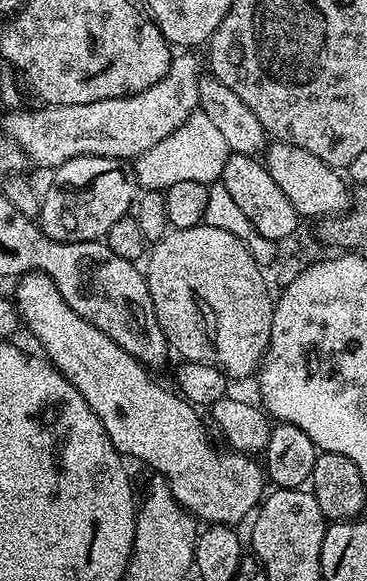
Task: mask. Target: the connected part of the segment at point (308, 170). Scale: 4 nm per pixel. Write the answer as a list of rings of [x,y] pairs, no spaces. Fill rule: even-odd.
[[[270,141],[263,151],[263,161],[271,180],[279,184],[283,196],[291,200],[291,208],[302,219],[320,220],[334,214],[344,214],[351,205],[351,190],[346,179],[341,178],[334,167],[327,165],[319,156],[311,156],[307,148],[292,146],[286,142]],[[346,186],[346,187],[345,187]]]

